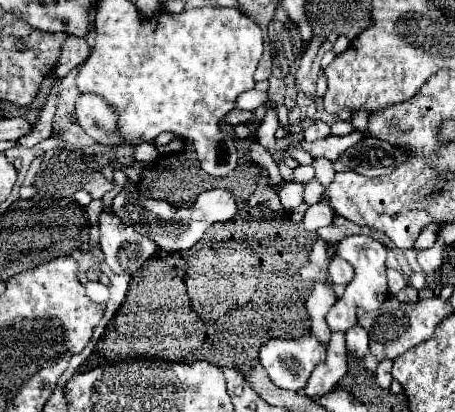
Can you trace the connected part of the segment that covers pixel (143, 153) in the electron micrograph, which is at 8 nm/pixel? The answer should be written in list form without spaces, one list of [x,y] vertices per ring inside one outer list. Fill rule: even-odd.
[[[144,142],[144,144],[134,146],[134,158],[136,158],[136,160],[142,160],[142,162],[146,162],[146,164],[152,164],[152,162],[158,158],[158,150],[156,150],[154,144]]]

